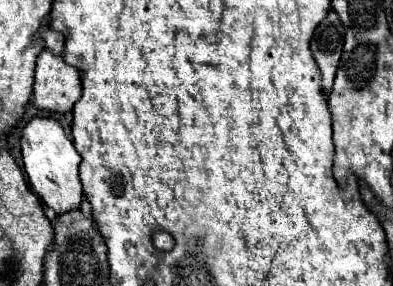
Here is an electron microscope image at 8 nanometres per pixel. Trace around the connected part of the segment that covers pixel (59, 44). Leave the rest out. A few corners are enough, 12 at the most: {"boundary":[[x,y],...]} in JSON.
{"boundary":[[47,24],[39,28],[45,46],[55,54],[63,54],[65,36]]}

